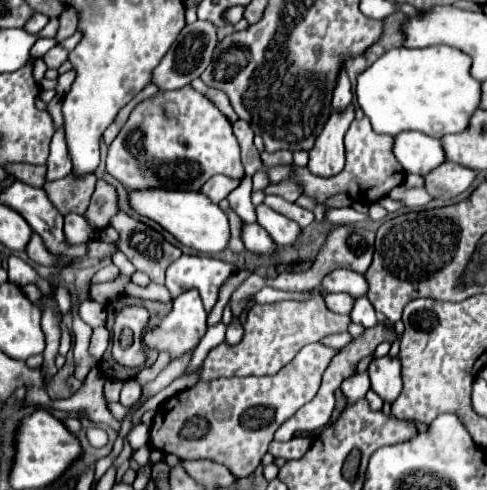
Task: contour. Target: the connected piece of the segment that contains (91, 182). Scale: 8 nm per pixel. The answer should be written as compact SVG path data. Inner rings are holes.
M88 174L86 180L80 180L78 184L74 184L74 180L70 180L70 176L66 180L56 180L54 184L44 184L44 190L48 194L48 198L52 200L52 204L58 208L60 214L86 214L88 208L88 196L92 196L96 186L96 176Z

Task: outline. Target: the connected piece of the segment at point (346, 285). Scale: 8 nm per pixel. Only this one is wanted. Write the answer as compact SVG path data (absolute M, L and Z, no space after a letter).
M336 268L322 280L324 292L346 292L352 298L366 294L366 278L358 272L350 272L348 268Z

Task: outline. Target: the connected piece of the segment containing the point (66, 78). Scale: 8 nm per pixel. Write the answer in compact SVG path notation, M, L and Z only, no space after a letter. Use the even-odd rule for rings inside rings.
M68 70L66 74L58 76L58 88L56 88L58 96L64 96L64 94L70 90L70 86L72 86L74 78L76 78L76 72L74 72L74 70Z

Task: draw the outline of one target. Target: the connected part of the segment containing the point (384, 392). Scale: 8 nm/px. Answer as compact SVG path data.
M378 358L370 362L370 382L372 390L388 404L394 404L398 394L402 392L402 378L400 378L400 360L398 358Z

